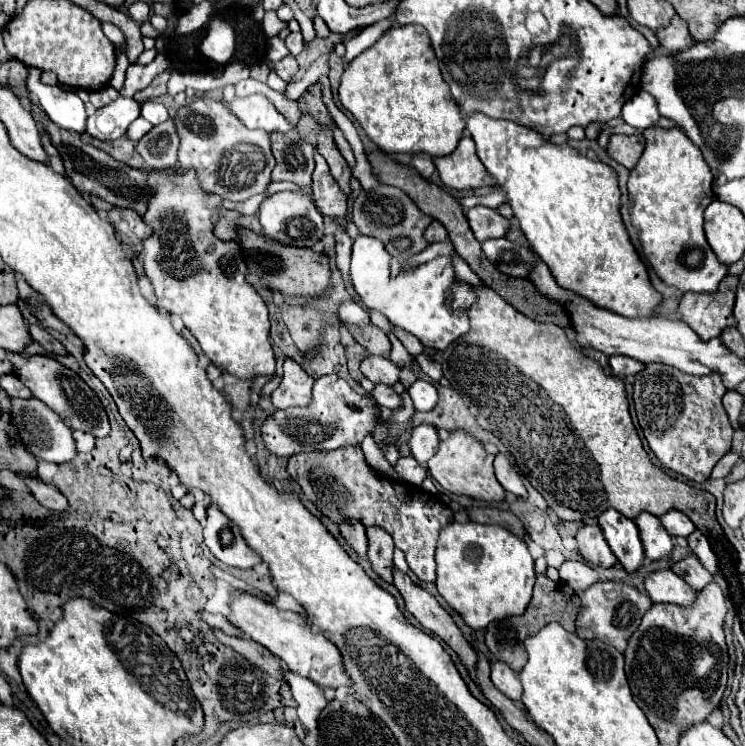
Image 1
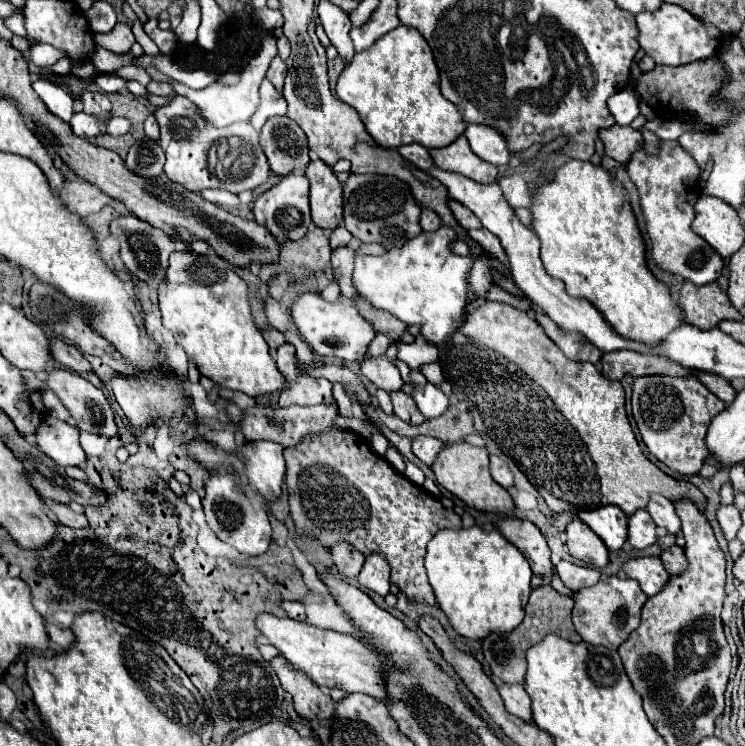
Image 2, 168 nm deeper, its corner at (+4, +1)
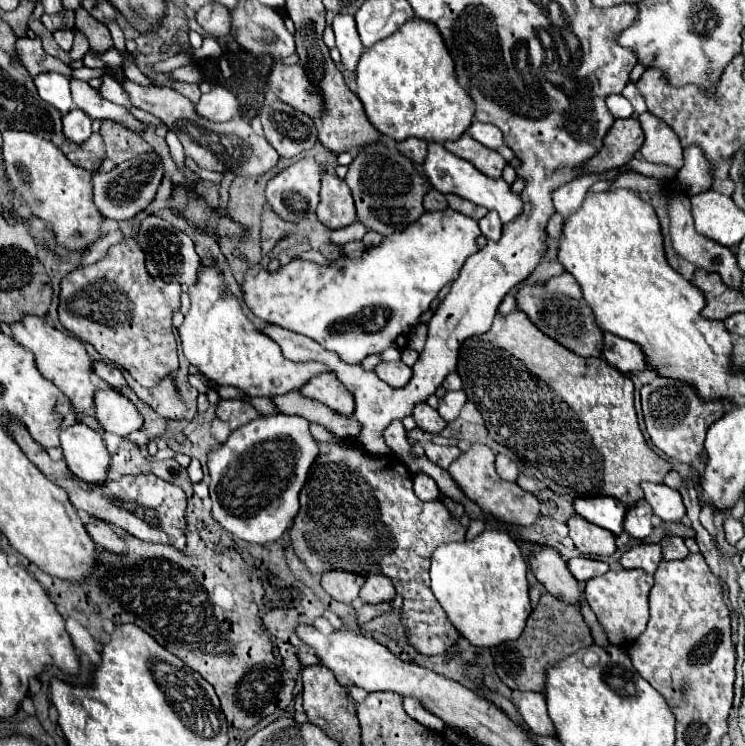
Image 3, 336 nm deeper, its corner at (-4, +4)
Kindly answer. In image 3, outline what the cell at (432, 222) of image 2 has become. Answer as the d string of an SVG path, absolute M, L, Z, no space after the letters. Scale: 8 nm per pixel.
M429 189L425 199L423 199L423 205L425 205L425 211L443 211L447 209L447 201L445 201L445 195L435 191L435 189Z

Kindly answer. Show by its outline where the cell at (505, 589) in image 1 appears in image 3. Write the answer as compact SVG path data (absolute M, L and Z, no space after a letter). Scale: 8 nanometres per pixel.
M485 529L471 541L439 545L431 557L431 589L457 631L477 647L515 641L531 613L527 561L505 531Z

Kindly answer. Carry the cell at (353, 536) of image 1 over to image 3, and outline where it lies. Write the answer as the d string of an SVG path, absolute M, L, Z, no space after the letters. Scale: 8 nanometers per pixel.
M327 571L323 573L321 585L323 589L341 603L353 603L359 597L359 589L365 583L363 575L347 573L347 571Z

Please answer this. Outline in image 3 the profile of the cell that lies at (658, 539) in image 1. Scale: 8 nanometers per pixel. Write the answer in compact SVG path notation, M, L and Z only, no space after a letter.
M639 501L635 507L631 507L625 515L625 531L635 539L645 539L653 533L653 509L647 501Z

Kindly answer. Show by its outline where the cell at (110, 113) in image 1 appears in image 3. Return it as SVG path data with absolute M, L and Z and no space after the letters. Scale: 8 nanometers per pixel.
M73 109L63 117L63 133L69 141L83 143L91 135L91 117L81 109Z

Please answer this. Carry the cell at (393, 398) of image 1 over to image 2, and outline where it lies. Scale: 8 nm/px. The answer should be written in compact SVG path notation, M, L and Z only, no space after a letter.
M397 390L397 392L391 392L389 396L391 396L391 402L393 402L393 410L395 410L395 414L397 414L401 420L405 420L405 422L409 422L409 424L423 424L423 422L427 420L427 418L419 412L415 400L413 400L409 394Z

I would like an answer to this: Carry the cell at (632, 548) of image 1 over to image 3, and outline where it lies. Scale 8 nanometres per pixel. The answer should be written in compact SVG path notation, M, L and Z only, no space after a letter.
M581 497L575 499L575 511L583 519L609 529L613 535L623 533L623 521L627 515L627 509L621 501L615 501L611 497Z

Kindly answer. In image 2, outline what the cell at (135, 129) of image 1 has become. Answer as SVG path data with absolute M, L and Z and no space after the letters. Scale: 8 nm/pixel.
M111 118L107 122L105 132L111 136L125 136L129 132L129 120L127 118Z

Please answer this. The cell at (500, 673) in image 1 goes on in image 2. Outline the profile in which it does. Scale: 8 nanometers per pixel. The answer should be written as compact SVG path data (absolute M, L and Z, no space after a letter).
M501 684L499 694L505 702L505 708L509 714L521 718L523 722L531 722L531 700L521 684Z

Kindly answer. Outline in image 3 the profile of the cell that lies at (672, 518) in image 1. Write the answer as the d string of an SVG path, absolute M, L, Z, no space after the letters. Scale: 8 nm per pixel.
M643 483L641 487L645 491L645 501L651 503L657 517L661 517L663 521L681 521L685 517L685 505L675 489L663 483Z

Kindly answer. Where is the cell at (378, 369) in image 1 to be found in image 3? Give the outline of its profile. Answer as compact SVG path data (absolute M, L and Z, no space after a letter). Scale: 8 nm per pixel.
M383 361L375 367L375 373L379 375L379 379L383 379L387 385L395 389L407 385L407 381L411 379L411 369L403 361L393 361L393 363Z

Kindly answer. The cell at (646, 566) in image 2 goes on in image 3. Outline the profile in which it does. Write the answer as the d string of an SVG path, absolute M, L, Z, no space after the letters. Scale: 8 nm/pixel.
M635 545L627 553L623 553L619 563L625 569L643 569L645 573L653 575L661 559L663 559L663 551L659 545Z

